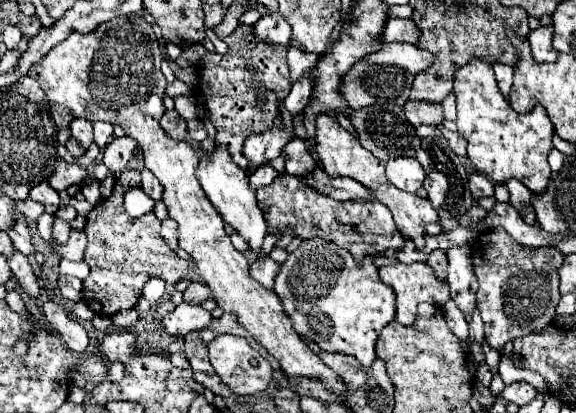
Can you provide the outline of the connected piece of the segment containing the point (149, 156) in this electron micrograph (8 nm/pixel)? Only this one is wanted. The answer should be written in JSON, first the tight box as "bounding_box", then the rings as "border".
{"bounding_box":[28,16,344,396],"border":[[[116,16],[86,36],[72,32],[36,62],[28,76],[38,80],[46,92],[58,128],[70,126],[74,118],[86,118],[90,122],[102,120],[120,124],[126,136],[138,142],[144,152],[144,166],[160,180],[164,188],[162,200],[168,206],[170,218],[178,222],[180,248],[194,258],[200,278],[212,290],[212,298],[218,306],[224,312],[238,314],[240,324],[280,362],[284,374],[320,378],[328,390],[344,396],[344,384],[294,332],[292,320],[284,314],[274,290],[266,290],[248,274],[248,260],[232,246],[224,230],[224,220],[214,210],[196,178],[196,166],[200,162],[196,148],[170,138],[162,130],[160,118],[166,112],[166,78],[160,72],[160,64],[162,52],[148,20],[144,16]]]}

